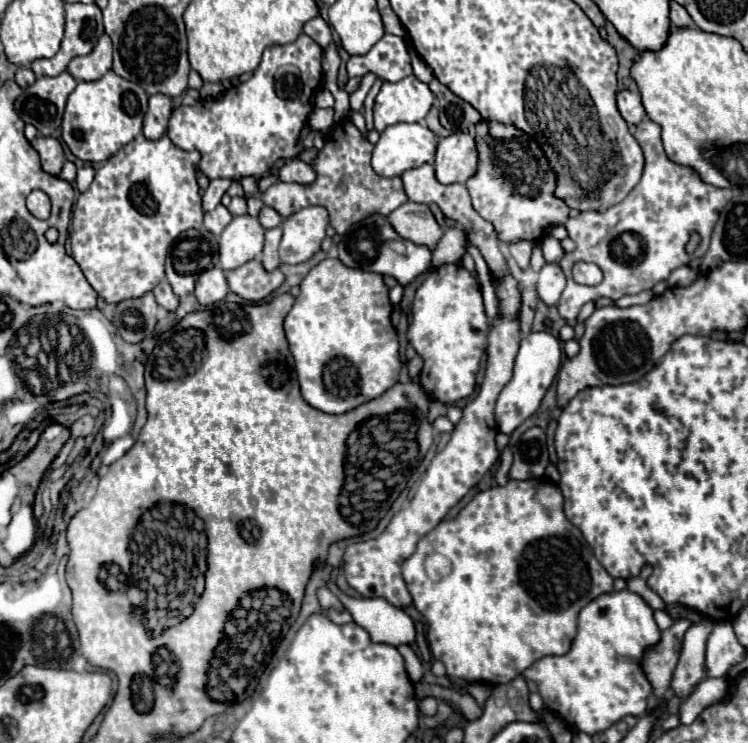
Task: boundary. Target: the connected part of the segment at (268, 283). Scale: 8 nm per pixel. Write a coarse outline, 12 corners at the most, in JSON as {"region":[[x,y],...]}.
{"region":[[256,258],[228,270],[230,292],[248,302],[268,298],[284,282]]}

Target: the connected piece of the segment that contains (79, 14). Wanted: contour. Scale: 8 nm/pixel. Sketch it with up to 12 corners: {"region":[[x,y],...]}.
{"region":[[64,4],[66,34],[58,54],[32,62],[36,76],[66,72],[104,34],[96,4]]}

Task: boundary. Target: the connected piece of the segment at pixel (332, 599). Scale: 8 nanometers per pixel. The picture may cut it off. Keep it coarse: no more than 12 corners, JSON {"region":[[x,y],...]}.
{"region":[[328,588],[318,590],[322,608],[344,610],[342,602]]}

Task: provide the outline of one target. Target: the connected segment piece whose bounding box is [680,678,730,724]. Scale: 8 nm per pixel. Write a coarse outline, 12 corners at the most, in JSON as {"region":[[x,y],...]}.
{"region":[[706,678],[680,704],[680,722],[692,724],[728,696],[728,678]]}

